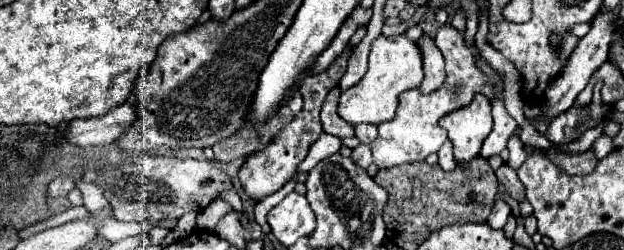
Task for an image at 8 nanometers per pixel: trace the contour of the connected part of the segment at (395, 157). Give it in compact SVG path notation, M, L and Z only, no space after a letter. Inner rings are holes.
M442 26L436 34L436 46L440 48L444 60L446 60L446 74L450 74L440 90L434 94L420 94L420 90L408 90L402 94L396 116L390 122L384 122L378 126L378 138L370 144L374 154L374 164L378 168L392 168L400 164L420 162L426 160L428 154L438 152L442 144L448 139L446 131L438 123L440 118L456 108L468 106L472 96L476 92L486 94L490 100L494 98L494 90L502 96L502 78L498 80L498 86L494 88L488 78L480 72L476 66L476 58L470 48L464 44L464 34L454 30L452 26Z

